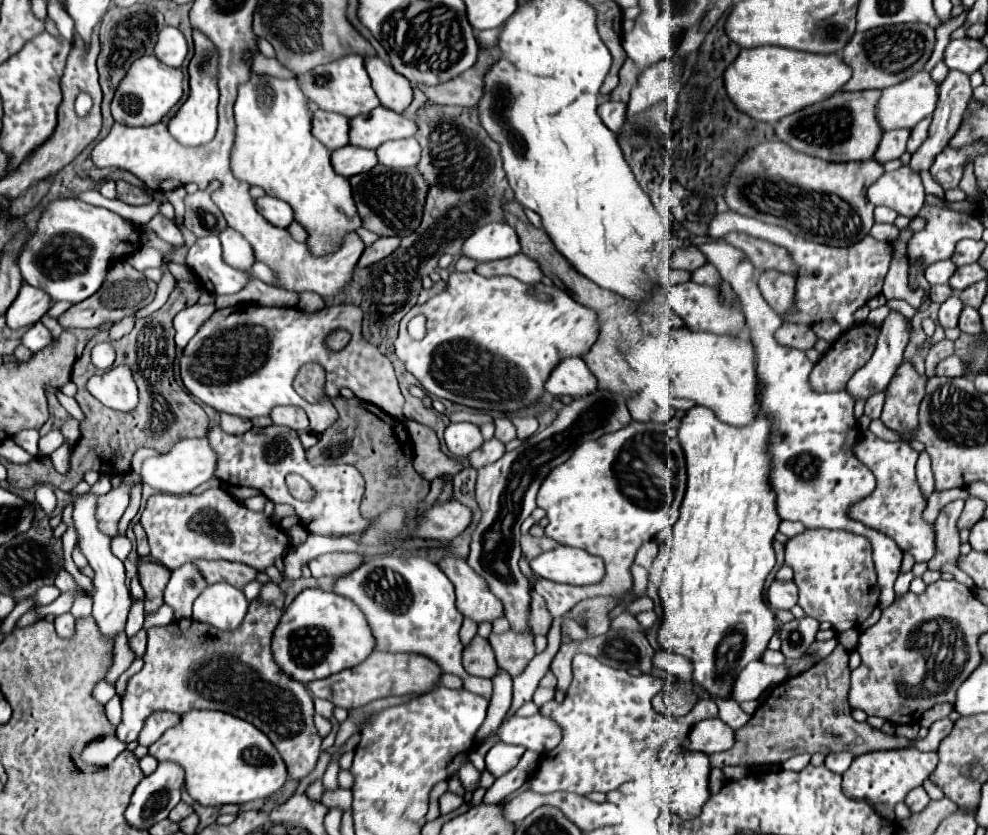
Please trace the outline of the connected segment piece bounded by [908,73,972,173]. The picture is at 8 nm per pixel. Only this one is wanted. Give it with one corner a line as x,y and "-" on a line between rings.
948,73
946,81
940,85
940,97
938,97
938,107
934,111
934,119
932,119
932,125
928,129
928,137
926,141
920,145
920,149
912,155
908,167
914,169
914,173
922,173
922,171
928,171
936,159
936,155
948,145
948,141
954,137
954,133
958,131
958,125
962,123
962,117
968,109
968,103
972,99
972,87
970,87
970,81
968,81
968,75
964,73

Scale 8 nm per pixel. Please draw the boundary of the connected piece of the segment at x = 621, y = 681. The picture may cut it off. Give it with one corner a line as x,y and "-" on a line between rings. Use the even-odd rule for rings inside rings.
578,653
572,661
574,681
566,693
564,703
550,701
540,711
564,729
564,737
558,749
544,753
540,757
540,767
530,779
530,789
536,793
552,793
552,791
572,791
578,795
586,795
590,791
612,791
618,789
622,783
632,781
644,773
648,773
650,757
660,749
660,745
668,739
668,717
660,715
650,699
662,689
664,681
652,675
632,677
622,669
612,669
602,665
598,659

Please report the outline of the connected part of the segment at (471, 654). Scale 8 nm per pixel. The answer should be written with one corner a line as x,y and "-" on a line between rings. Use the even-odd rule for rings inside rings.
474,637
474,641
464,649
464,669
468,675
492,679
498,673
498,665
494,661
494,653
490,649
490,643
482,637

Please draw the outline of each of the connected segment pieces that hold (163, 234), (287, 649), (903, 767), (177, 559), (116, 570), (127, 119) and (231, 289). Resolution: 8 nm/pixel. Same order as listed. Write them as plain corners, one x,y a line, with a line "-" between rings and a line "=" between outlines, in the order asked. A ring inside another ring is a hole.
56,199
42,213
36,233
28,239
20,255
22,277
28,285
46,291
52,301
84,301
102,287
110,267
130,255
130,247
138,249
140,237
146,231
156,233
170,245
184,243
176,223
160,213
144,225
136,225
130,219
80,199
=
306,589
286,609
272,633
276,665
300,683
324,679
362,663
374,651
374,637
362,611
352,601
342,601
332,591
=
916,747
866,753
856,757
850,769
842,775
842,791
850,799
866,801
878,815
894,819
894,805
904,801
908,791
920,787
924,779
928,779
928,775
936,769
936,765
938,765
936,753
922,753
=
220,487
200,495
152,495
140,523
148,535
152,557
168,569
198,559
226,559
264,571
274,565
276,557
286,557
292,549
282,527
274,525
264,513
246,509
=
90,493
88,495
78,495
74,499
74,525
76,525
78,537
80,537
78,545
80,545
82,553
86,555
90,567
94,569
94,579
92,579
92,585
94,585
92,617
94,617
94,621
98,625
100,635
104,639
114,641
124,631
124,625
126,625
132,601
130,601
130,593
128,593
128,587
126,587
124,565
122,565
122,561
118,557
112,555
112,551
110,551
110,537
106,537
104,533
98,533
98,521
94,517
96,499
98,497
94,497
=
142,55
132,63
126,77
120,81
112,99
112,117
116,123
138,127
158,123
182,97
182,71
164,65
156,55
=
218,235
198,239
188,249
188,265
192,267
192,271
196,271
204,289
218,295
238,293
252,279
260,279
268,285
274,285
276,282
276,274
270,271
266,263
260,261
256,261
250,271
230,267
222,259
222,247

